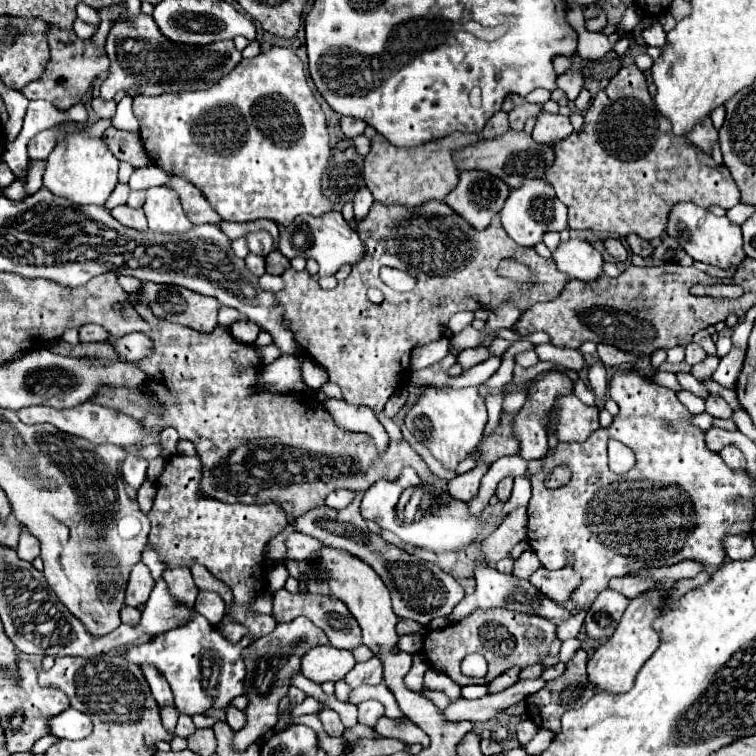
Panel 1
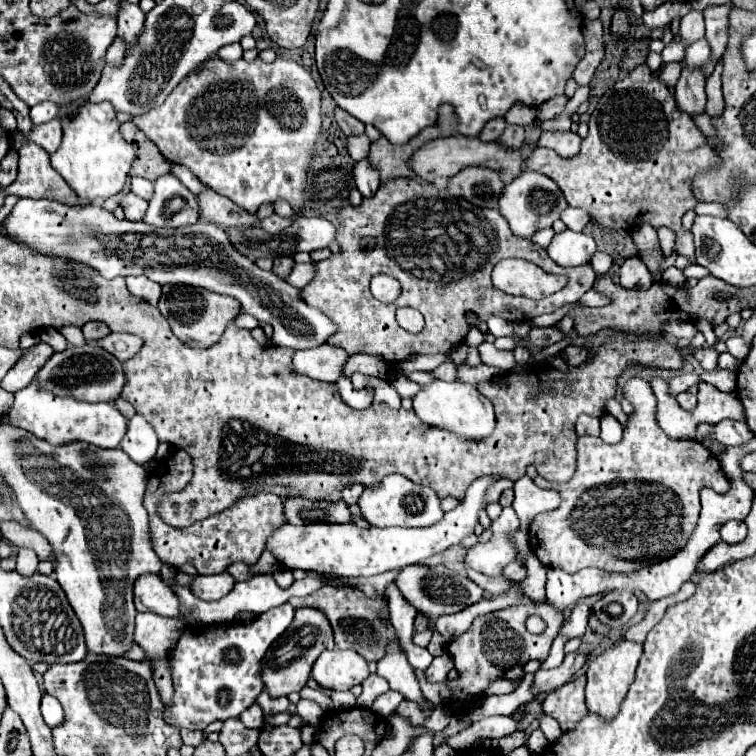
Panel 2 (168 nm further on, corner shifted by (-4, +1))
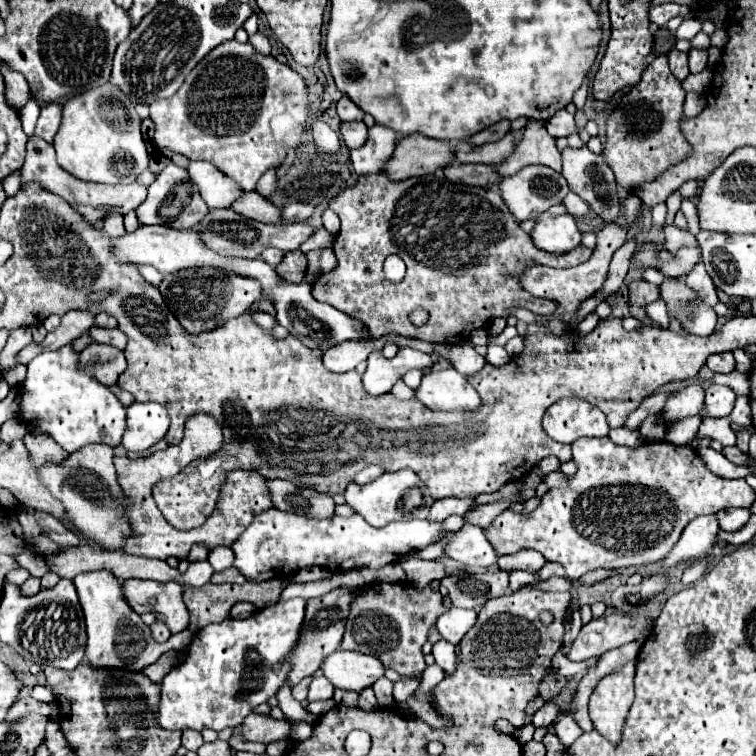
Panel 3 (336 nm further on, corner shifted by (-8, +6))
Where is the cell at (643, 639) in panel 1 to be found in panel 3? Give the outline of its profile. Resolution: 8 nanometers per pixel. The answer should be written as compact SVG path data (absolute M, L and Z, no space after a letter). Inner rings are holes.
M629 661L621 671L601 679L589 699L589 715L595 729L613 745L621 741L621 729L635 697L633 675L635 661Z

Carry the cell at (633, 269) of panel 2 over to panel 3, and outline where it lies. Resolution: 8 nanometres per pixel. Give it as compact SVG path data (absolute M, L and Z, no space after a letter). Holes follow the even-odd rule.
M637 279L629 285L629 311L631 311L631 317L635 317L639 321L639 327L651 325L651 319L645 313L645 305L649 305L657 299L659 299L657 285L645 283L641 279Z

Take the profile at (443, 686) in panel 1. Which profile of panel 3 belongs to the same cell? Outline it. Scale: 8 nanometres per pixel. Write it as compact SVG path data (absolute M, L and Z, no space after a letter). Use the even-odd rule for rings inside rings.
M431 665L431 667L427 667L427 669L423 671L423 675L421 675L421 685L419 685L419 689L415 691L413 697L421 699L421 701L427 701L429 691L431 691L437 683L441 683L443 677L445 677L445 671L443 671L439 665Z

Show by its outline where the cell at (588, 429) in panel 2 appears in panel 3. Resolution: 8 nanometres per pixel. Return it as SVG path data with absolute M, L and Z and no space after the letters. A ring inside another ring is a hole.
M561 399L547 409L543 429L555 441L573 443L581 437L605 437L609 425L605 415L585 399Z

